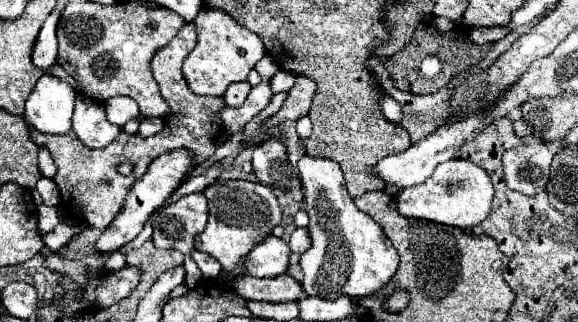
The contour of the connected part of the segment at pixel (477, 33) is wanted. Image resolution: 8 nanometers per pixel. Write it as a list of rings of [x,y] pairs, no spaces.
[[[473,28],[469,38],[473,44],[487,44],[487,42],[497,42],[503,36],[507,36],[507,28]]]

